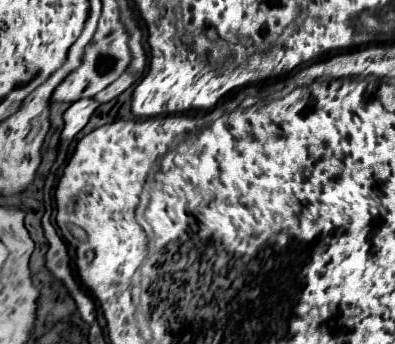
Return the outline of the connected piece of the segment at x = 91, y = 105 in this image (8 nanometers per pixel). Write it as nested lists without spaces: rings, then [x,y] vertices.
[[[89,98],[89,100],[77,100],[75,104],[71,104],[71,108],[65,112],[63,120],[65,120],[65,128],[61,132],[63,142],[71,142],[73,136],[89,122],[91,114],[97,110],[99,102]]]

